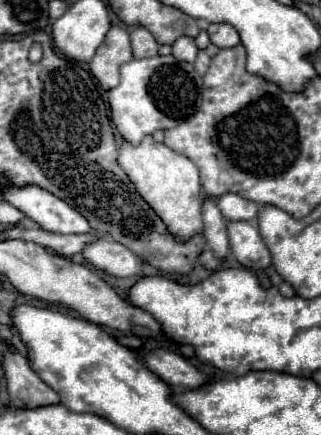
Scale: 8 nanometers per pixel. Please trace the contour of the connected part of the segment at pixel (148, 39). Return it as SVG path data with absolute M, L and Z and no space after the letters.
M144 26L130 28L130 40L132 40L134 58L146 58L146 56L156 56L158 54L160 44L154 40L154 36Z

